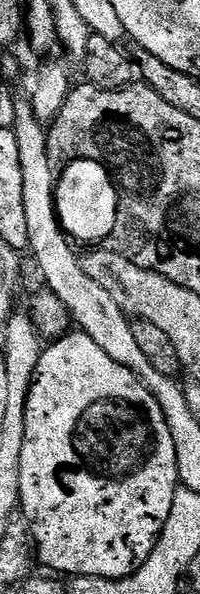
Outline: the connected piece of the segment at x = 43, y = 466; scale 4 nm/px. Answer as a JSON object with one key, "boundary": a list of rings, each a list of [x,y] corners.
{"boundary":[[[67,332],[41,351],[27,392],[18,505],[38,541],[38,558],[48,569],[79,578],[127,578],[158,543],[179,478],[162,409],[156,399],[148,399],[145,422],[138,411],[142,394],[139,376],[108,356],[86,333]]]}

